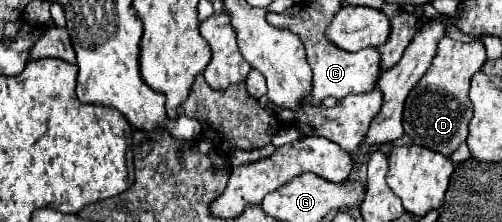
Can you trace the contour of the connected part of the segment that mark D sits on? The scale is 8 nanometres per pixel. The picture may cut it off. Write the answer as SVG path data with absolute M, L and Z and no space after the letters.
M443 37L437 43L437 53L431 61L431 67L411 89L403 111L405 135L415 145L433 149L449 157L467 139L467 125L473 115L473 107L467 97L469 81L473 73L481 69L485 59L485 47L479 39L475 39L473 43L461 43Z

